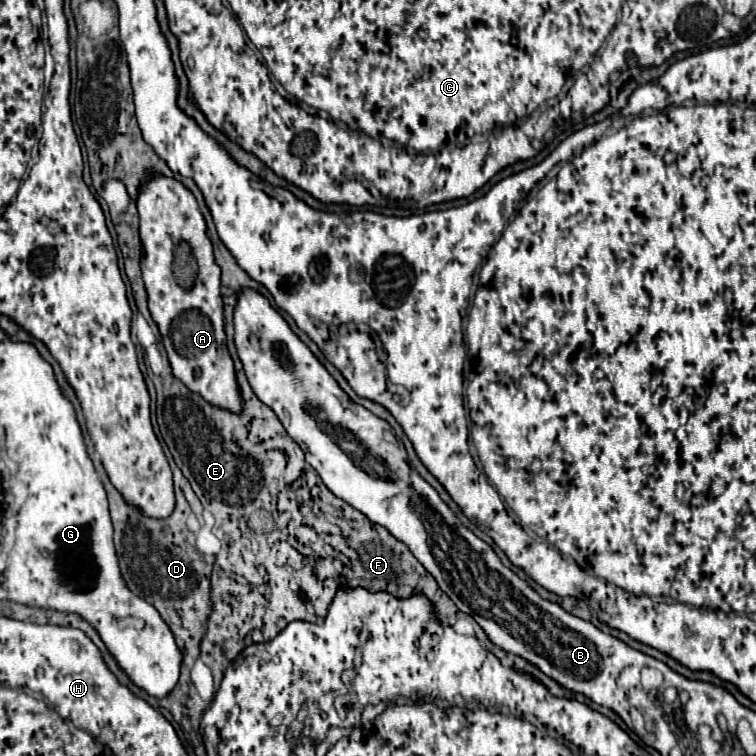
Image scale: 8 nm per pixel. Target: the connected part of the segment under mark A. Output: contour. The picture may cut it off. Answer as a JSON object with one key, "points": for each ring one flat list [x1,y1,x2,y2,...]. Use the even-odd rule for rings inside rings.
{"points":[[152,174,138,186,136,208,140,214,139,235,143,255,140,268,148,297,148,309,162,334,174,376,180,378,190,390,202,394,210,404,240,412,242,402,234,364,226,350,220,268,214,262,212,242,206,234,206,222,194,194,180,180],[180,240,190,242,198,262,198,280,192,284,192,288,182,288,172,274,174,246]]}

